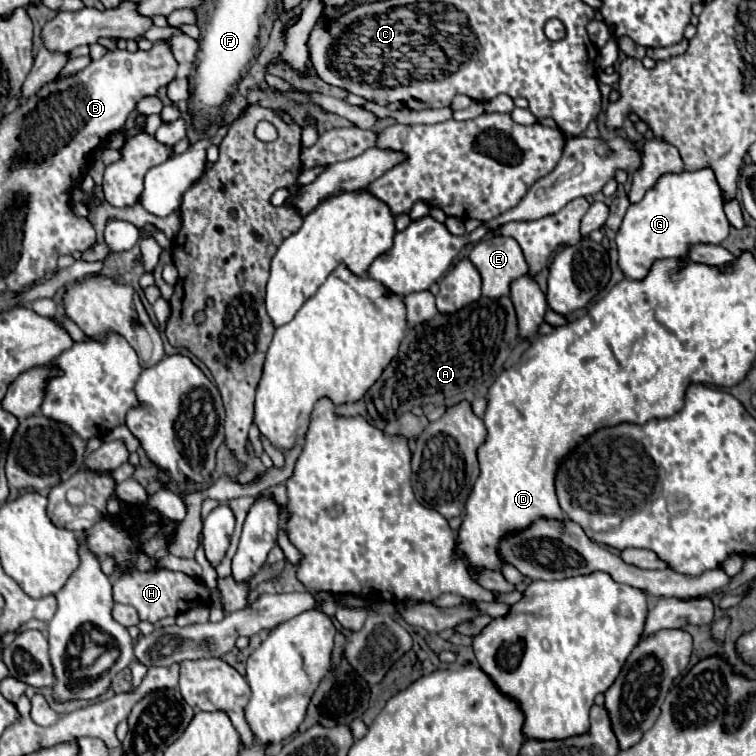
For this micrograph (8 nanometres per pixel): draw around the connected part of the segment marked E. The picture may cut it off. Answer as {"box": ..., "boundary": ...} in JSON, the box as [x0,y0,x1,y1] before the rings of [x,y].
{"box":[469,236,527,298],"boundary":[[[487,236],[473,246],[469,260],[483,280],[485,298],[501,298],[511,294],[511,282],[527,272],[527,262],[513,238]]]}

